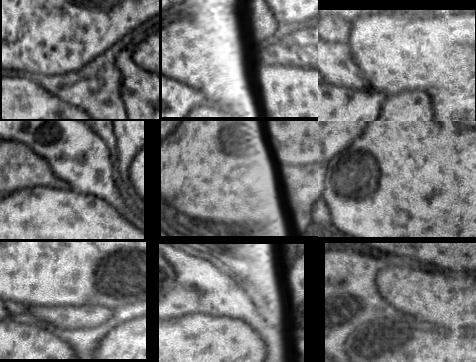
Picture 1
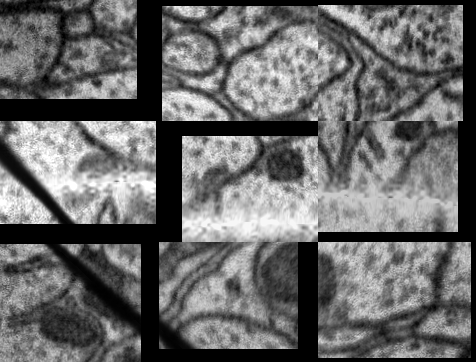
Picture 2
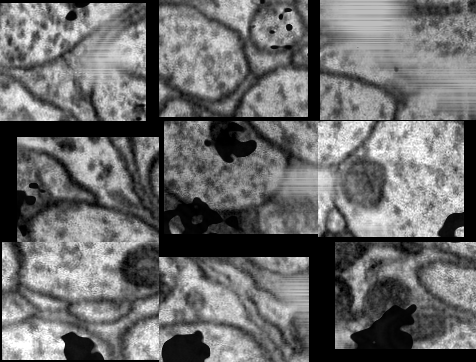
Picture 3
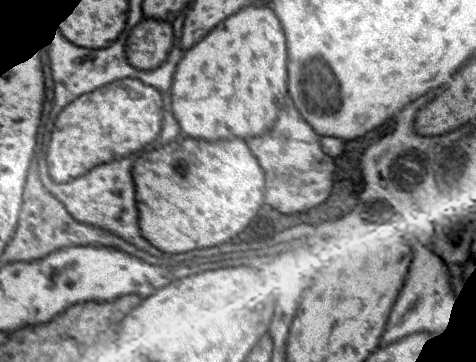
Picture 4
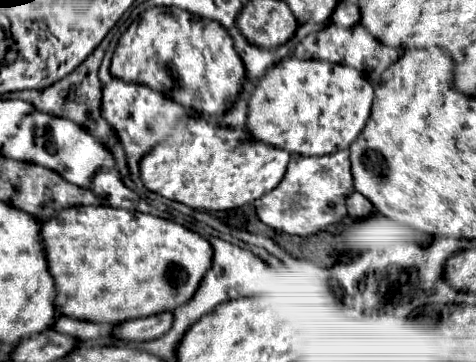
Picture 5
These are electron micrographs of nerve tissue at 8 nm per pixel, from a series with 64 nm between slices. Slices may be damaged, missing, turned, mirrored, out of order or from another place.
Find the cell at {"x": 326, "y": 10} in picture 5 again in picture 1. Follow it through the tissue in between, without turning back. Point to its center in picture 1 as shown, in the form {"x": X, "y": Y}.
{"x": 293, "y": 2}

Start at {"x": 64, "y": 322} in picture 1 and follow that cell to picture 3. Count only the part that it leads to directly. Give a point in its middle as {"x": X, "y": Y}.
{"x": 89, "y": 312}

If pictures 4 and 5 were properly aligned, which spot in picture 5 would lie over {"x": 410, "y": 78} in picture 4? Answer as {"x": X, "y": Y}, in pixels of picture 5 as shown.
{"x": 461, "y": 215}

